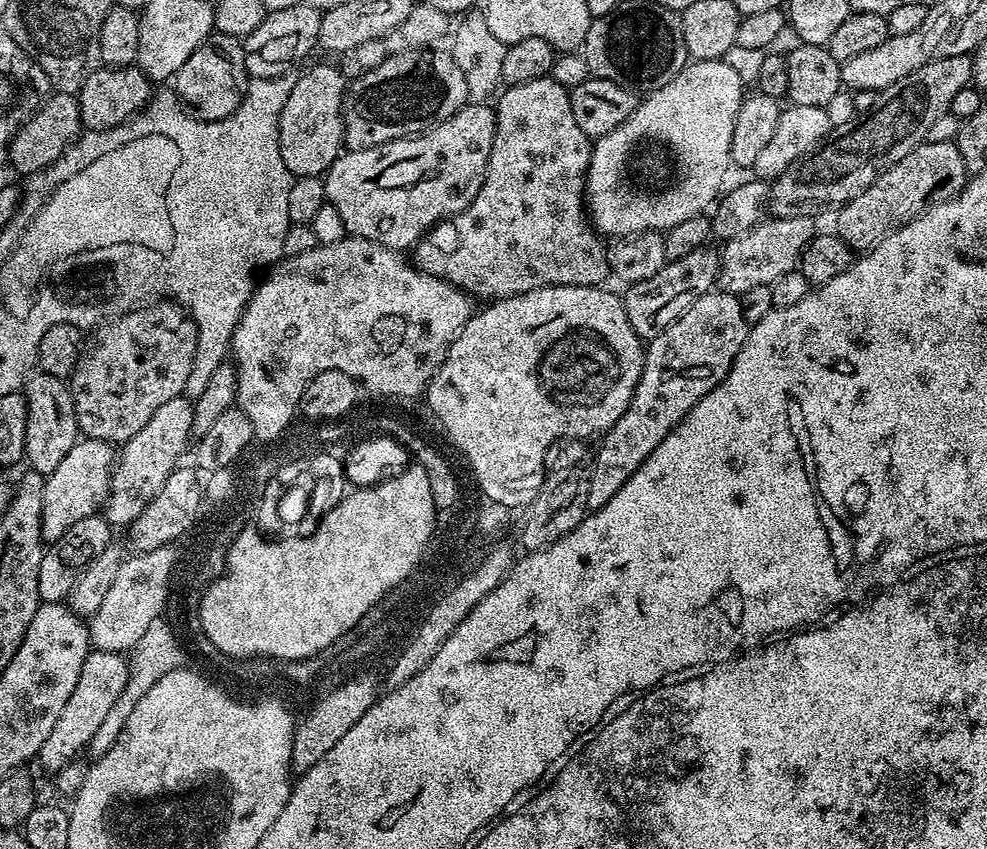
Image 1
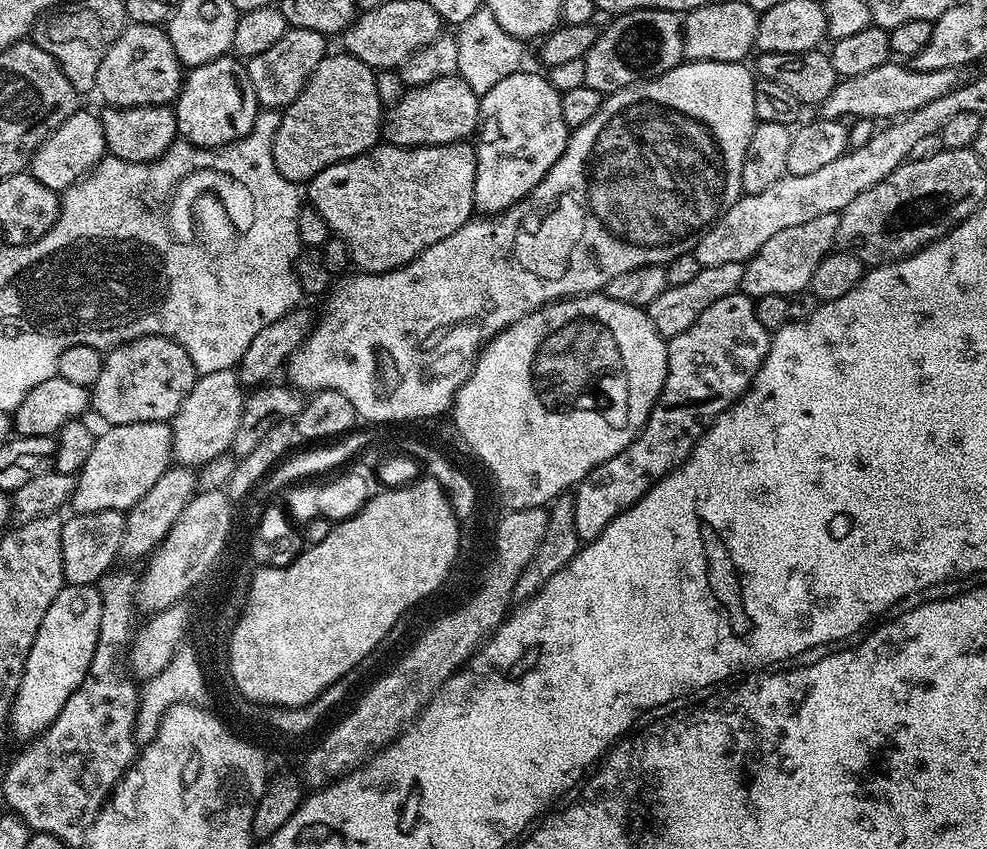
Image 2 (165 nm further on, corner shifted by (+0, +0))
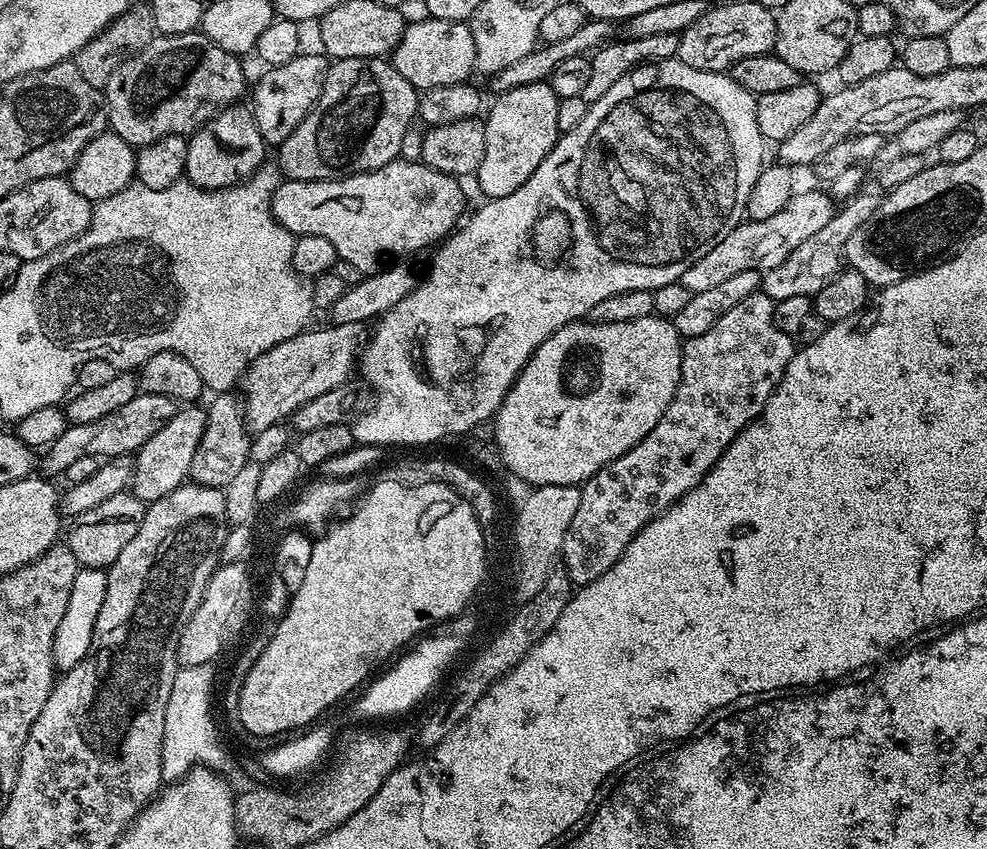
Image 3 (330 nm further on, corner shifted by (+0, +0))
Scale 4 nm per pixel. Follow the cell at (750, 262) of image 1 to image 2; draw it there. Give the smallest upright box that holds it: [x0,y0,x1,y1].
[740,213,840,298]

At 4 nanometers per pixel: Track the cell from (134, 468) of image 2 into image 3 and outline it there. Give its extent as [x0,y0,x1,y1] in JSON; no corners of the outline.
[131,402,207,502]

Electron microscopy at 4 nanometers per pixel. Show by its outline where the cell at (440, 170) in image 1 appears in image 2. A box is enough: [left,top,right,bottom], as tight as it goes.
[306,140,476,272]

